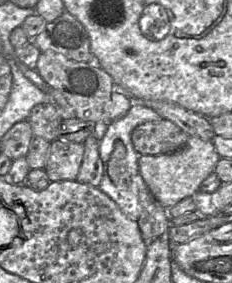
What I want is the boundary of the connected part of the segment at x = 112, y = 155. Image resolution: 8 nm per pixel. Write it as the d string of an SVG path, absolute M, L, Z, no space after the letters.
M134 103L123 117L112 120L108 124L104 137L99 141L99 157L103 163L103 176L98 188L111 197L121 211L134 221L138 221L144 208L153 198L139 172L138 162L141 154L135 150L131 134L140 124L161 119L163 118L153 109Z

